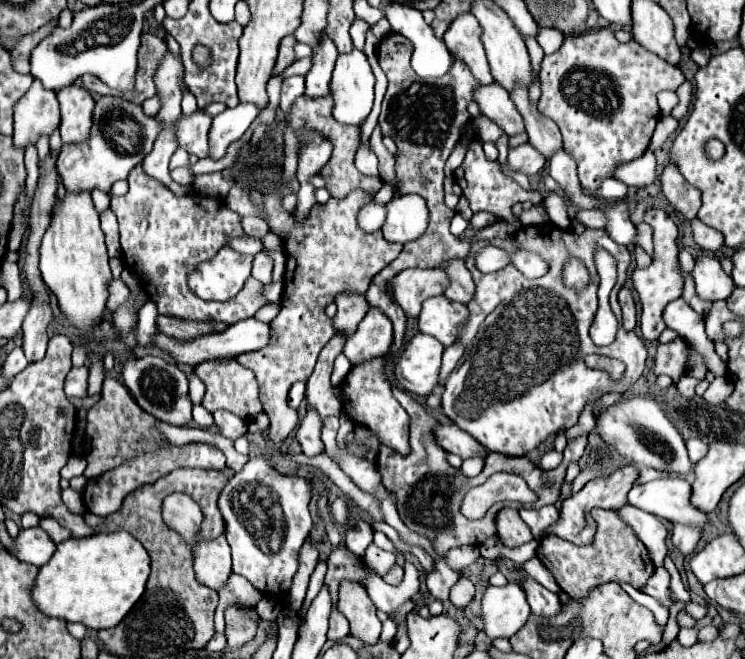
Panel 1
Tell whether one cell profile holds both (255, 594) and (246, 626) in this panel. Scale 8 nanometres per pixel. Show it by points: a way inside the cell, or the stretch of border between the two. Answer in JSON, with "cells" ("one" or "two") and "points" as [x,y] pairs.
{"cells":"two","points":[[225,634],[226,623],[224,620],[224,614],[225,609],[230,604],[238,603],[239,605],[251,609]]}

